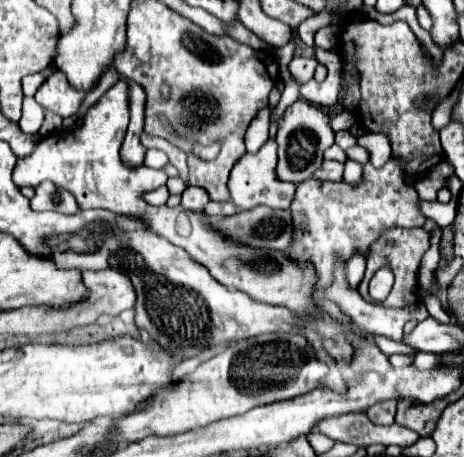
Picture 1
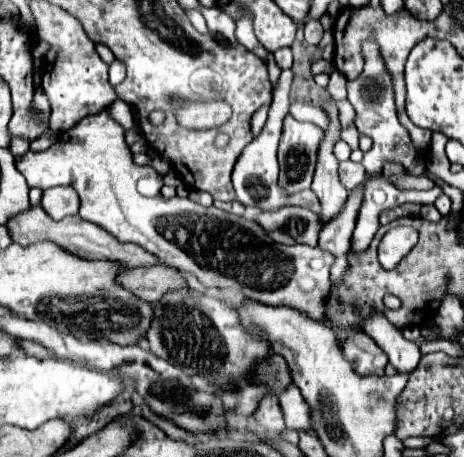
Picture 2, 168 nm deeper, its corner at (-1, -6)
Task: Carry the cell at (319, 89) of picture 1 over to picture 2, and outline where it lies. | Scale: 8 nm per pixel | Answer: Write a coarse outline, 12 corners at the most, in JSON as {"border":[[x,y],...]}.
{"border":[[348,101],[338,103],[340,121],[344,127],[354,125],[356,111]]}

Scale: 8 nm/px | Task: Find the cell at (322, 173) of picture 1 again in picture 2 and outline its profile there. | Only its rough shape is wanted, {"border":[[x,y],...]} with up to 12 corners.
{"border":[[354,161],[340,163],[340,181],[348,191],[364,181],[366,171]]}

